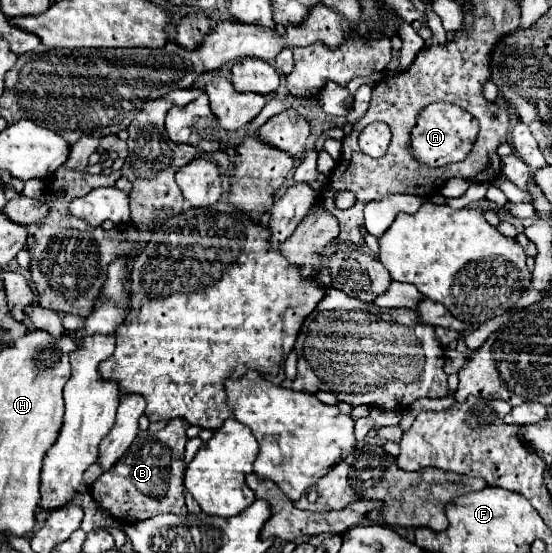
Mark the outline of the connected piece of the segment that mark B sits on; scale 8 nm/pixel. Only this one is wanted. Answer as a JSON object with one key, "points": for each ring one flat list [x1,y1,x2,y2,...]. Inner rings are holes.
{"points":[[174,418,160,432,140,430,126,458,120,458,92,486,90,494,96,504,118,518,120,524,134,524,158,514,186,516,184,504,184,446,190,424,184,418]]}

